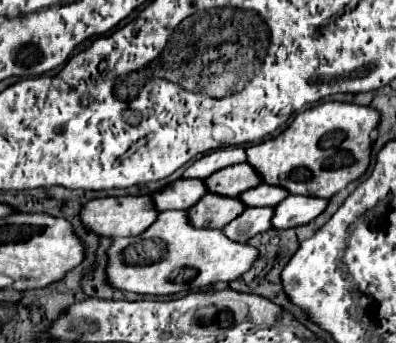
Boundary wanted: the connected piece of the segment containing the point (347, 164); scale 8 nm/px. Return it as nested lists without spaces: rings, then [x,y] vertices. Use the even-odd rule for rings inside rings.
[[[328,101],[298,113],[278,137],[248,147],[246,161],[262,177],[262,183],[284,187],[292,195],[330,199],[368,169],[370,133],[378,119],[378,113],[370,107]]]

